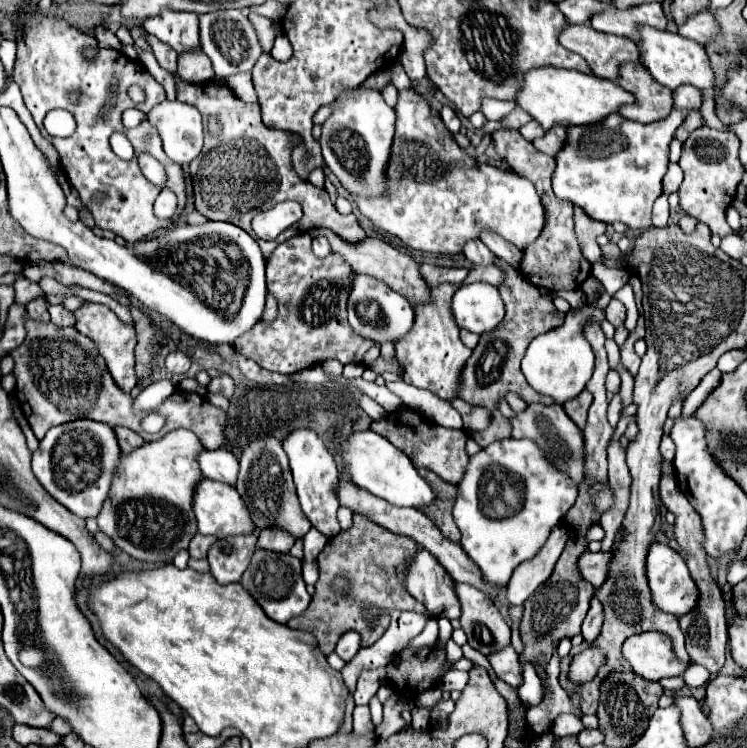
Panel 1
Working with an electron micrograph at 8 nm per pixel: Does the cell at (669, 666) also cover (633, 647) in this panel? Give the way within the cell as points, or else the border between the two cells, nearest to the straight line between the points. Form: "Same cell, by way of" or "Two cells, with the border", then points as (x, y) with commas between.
Same cell, by way of (647, 663)

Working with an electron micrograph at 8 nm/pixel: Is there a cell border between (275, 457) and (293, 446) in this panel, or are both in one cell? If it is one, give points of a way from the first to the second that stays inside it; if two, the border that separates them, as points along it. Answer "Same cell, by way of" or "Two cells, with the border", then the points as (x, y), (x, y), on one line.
Two cells, with the border (281, 441), (282, 448), (289, 458), (289, 467), (291, 468), (302, 510), (313, 527)

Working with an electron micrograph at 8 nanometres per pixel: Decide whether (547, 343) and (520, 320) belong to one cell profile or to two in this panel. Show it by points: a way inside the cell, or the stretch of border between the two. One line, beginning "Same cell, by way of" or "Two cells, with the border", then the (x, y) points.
Two cells, with the border (554, 403), (553, 398), (536, 392), (528, 384), (521, 369), (521, 361), (524, 359), (530, 342), (534, 338), (564, 324), (565, 314)

